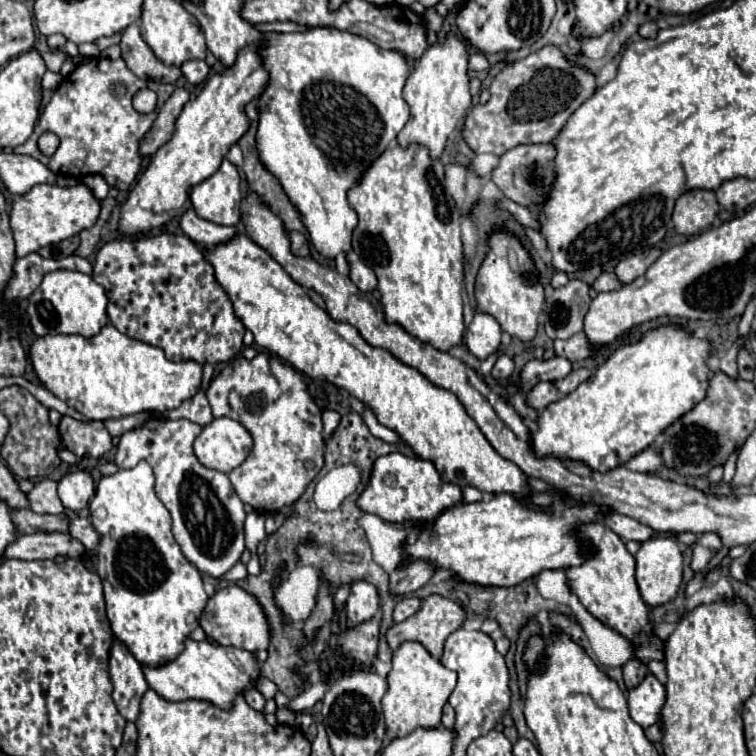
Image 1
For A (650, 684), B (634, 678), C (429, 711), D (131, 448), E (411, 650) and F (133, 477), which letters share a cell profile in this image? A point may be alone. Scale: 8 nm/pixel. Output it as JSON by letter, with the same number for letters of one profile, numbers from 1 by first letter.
{"A":1,"B":2,"C":3,"D":4,"E":3,"F":5}

